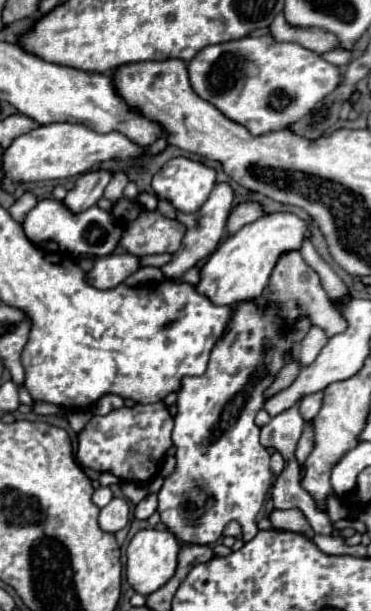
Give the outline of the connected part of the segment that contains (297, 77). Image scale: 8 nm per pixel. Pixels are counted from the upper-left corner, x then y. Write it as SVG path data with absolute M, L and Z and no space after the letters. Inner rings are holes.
M270 34L206 46L188 62L188 74L200 98L212 102L232 122L248 126L252 134L284 130L296 118L304 118L308 110L314 110L316 102L324 100L340 84L338 66L300 44L276 42Z

